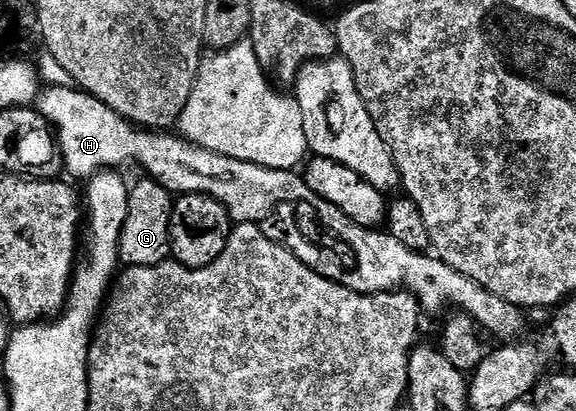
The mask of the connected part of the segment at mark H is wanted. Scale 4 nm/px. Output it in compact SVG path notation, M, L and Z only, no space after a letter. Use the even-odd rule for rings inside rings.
M45 86L41 90L35 104L35 110L41 117L51 123L52 130L56 132L58 155L64 159L64 167L73 175L73 180L87 181L93 175L109 169L124 169L127 163L137 163L145 176L151 177L156 182L171 192L173 195L192 194L208 195L218 200L230 213L233 224L255 223L261 224L267 214L272 213L278 205L285 202L299 202L307 199L313 189L304 180L303 174L290 170L266 169L265 166L254 165L252 162L238 161L237 158L226 157L224 154L214 153L212 150L195 146L183 136L173 133L165 133L160 129L145 129L123 119L114 109L110 109L102 101L98 101L93 95L87 95L75 86L53 87Z

